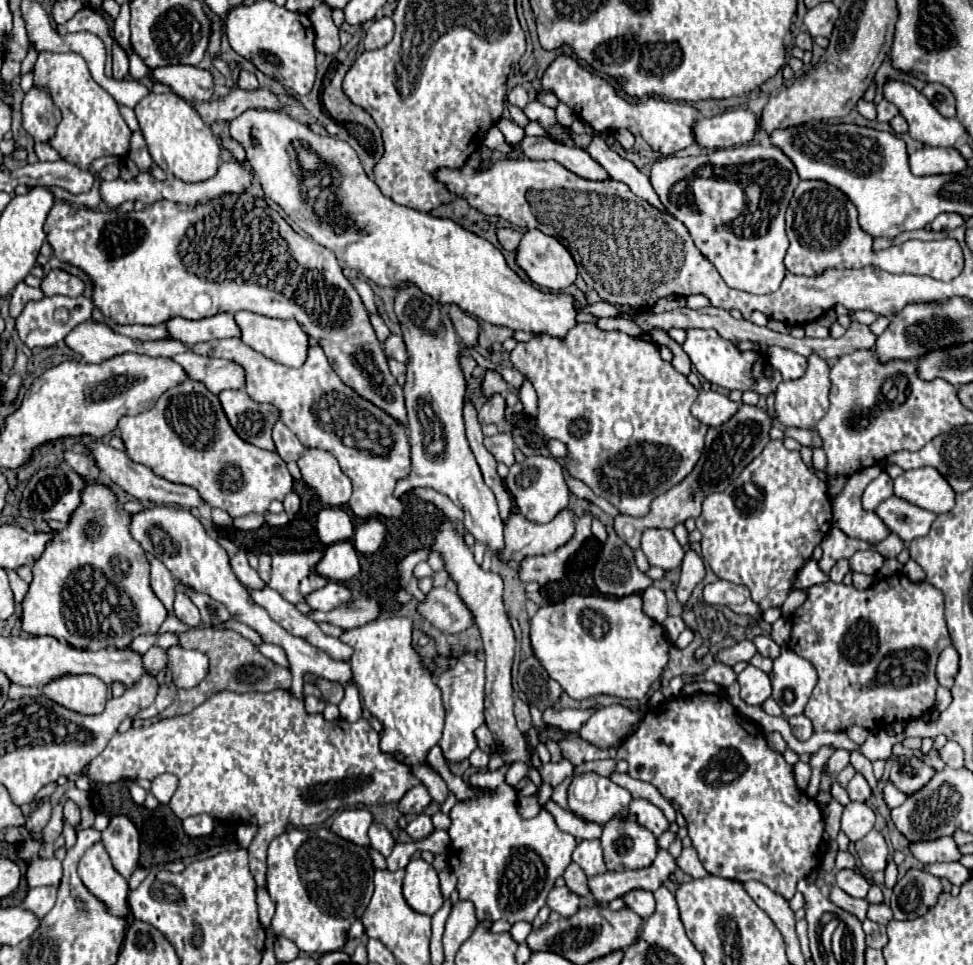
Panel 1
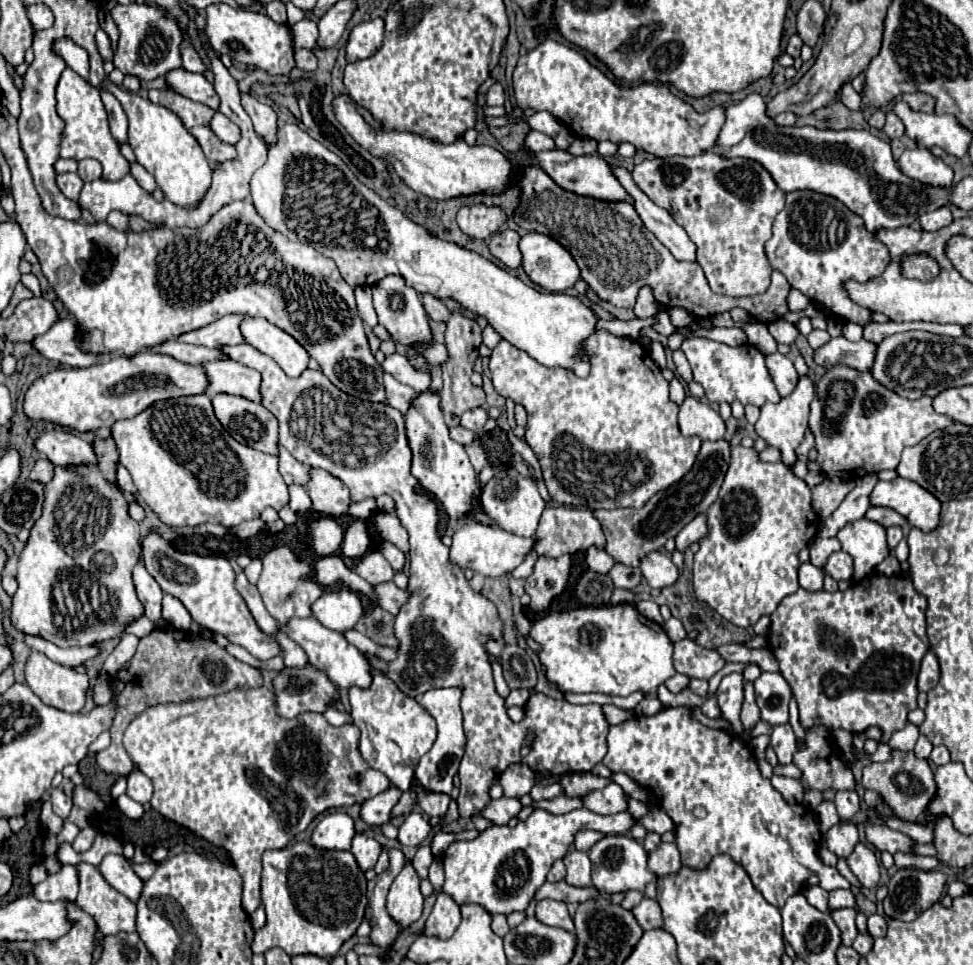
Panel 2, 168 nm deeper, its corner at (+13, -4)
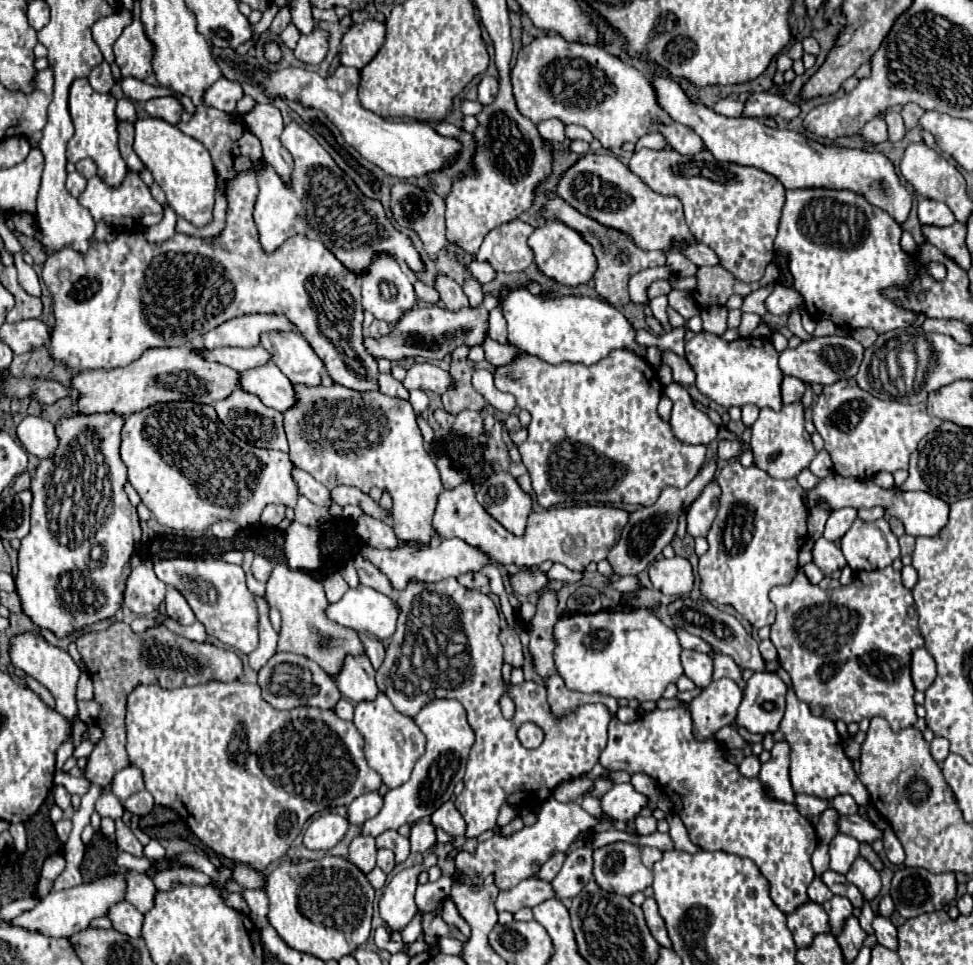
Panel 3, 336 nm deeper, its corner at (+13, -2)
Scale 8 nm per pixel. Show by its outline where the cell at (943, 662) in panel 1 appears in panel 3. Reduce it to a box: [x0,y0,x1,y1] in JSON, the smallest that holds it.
[911,648,935,692]

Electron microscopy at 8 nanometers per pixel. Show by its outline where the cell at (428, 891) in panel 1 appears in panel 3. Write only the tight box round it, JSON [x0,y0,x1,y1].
[379,854,435,930]

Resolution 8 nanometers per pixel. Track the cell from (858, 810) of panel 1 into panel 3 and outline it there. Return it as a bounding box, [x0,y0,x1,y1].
[829,834,859,874]

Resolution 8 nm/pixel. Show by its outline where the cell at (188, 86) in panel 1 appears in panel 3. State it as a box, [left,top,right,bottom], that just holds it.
[203,76,243,112]

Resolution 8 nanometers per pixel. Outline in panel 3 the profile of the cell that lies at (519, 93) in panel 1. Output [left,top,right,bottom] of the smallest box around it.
[479,76,499,104]

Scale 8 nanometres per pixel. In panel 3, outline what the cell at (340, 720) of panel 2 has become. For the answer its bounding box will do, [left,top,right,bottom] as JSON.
[335,698,353,720]

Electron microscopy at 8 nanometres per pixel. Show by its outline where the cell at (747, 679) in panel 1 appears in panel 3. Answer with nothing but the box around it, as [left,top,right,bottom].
[691,678,743,740]

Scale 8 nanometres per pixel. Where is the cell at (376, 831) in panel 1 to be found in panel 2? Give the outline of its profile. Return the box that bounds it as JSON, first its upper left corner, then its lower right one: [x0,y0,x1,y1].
[351,834,381,872]

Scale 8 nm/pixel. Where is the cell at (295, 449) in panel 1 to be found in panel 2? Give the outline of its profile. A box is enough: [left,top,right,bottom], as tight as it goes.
[279,446,309,486]

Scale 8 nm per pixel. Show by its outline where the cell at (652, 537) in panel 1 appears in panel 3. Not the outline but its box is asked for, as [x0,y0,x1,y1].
[649,558,693,596]

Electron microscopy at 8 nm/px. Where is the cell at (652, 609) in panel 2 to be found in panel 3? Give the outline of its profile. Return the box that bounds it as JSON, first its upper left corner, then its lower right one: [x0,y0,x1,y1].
[681,650,713,686]

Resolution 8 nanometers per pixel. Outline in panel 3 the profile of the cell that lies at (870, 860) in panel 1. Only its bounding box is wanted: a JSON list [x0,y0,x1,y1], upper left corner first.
[847,856,881,900]

